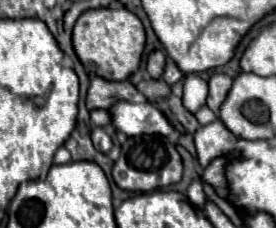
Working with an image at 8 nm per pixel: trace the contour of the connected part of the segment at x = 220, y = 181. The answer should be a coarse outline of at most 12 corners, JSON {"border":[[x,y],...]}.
{"border":[[216,158],[202,180],[212,184],[218,196],[228,198],[224,164],[228,158]]}

